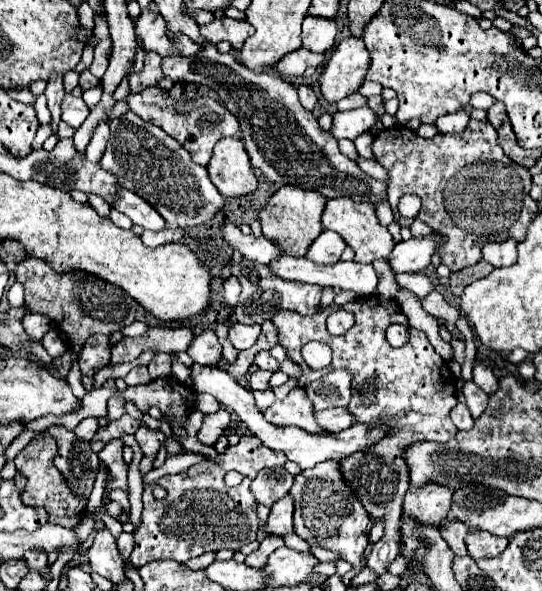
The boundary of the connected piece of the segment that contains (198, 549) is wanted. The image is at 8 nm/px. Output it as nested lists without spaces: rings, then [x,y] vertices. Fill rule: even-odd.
[[[244,435],[238,445],[228,445],[226,451],[218,453],[216,459],[204,457],[188,471],[160,477],[156,483],[168,491],[166,499],[154,499],[154,483],[144,485],[144,511],[140,527],[134,531],[134,549],[130,553],[132,567],[140,569],[142,565],[158,559],[174,559],[178,563],[186,563],[188,559],[200,557],[208,551],[238,551],[242,545],[254,541],[258,531],[258,503],[250,491],[250,483],[262,467],[276,467],[284,463],[286,455],[270,451],[254,435]],[[228,471],[240,471],[244,475],[238,487],[226,487],[224,475]]]

